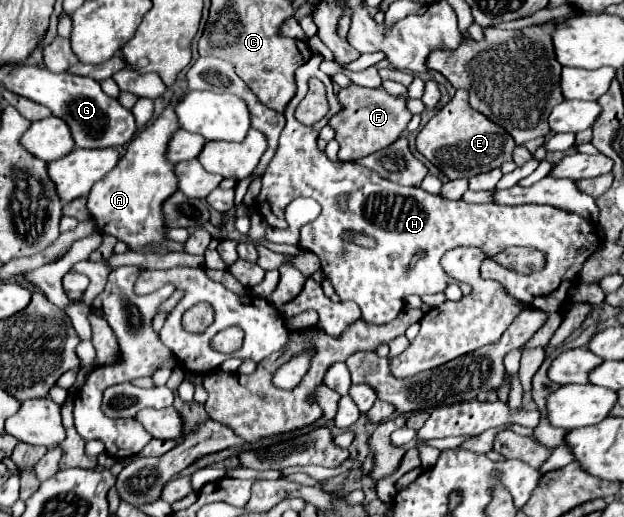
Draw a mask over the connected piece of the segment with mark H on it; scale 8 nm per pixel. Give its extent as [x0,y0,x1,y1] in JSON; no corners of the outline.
[257,54,599,348]

